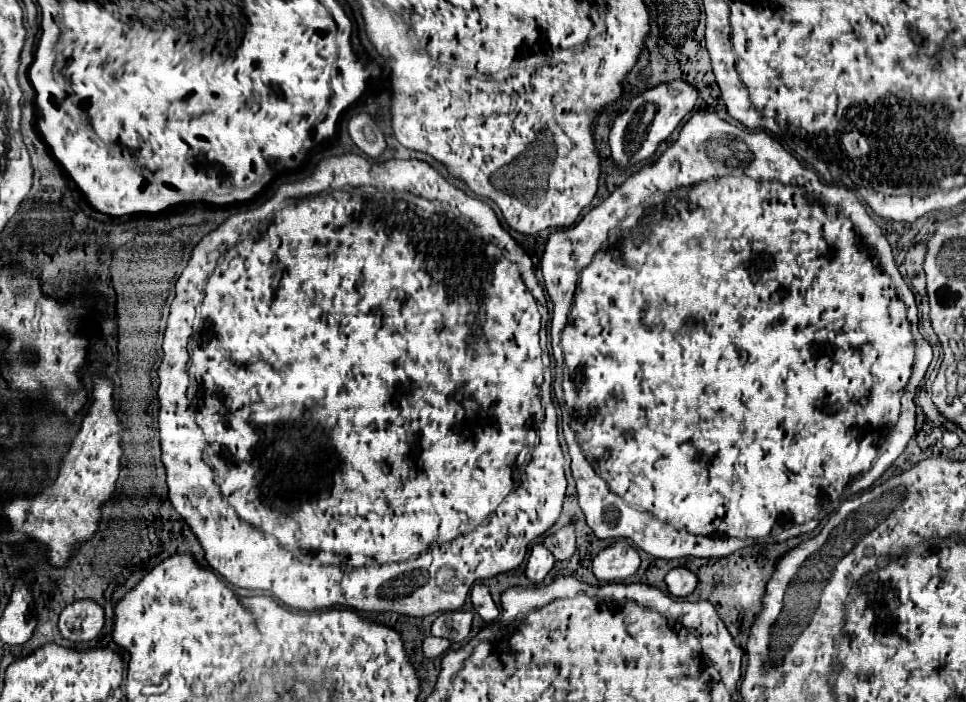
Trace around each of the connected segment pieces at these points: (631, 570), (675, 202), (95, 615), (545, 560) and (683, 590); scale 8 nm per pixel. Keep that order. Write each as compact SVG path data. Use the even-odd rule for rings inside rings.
M619 540L593 558L593 574L601 582L625 580L637 572L639 562L637 550L625 540Z
M697 110L689 118L689 122L685 122L685 126L681 128L679 138L655 162L649 162L641 166L635 174L631 174L623 184L619 184L609 194L609 198L605 198L599 206L589 210L579 224L565 230L551 232L541 258L541 272L543 272L545 288L553 302L553 318L551 318L553 358L557 368L561 368L565 356L565 366L567 366L563 376L563 392L565 392L565 404L571 412L571 426L565 416L563 434L569 444L569 456L573 460L571 470L577 482L579 508L583 510L587 524L591 526L597 538L629 538L647 554L655 558L667 558L667 560L681 558L681 556L697 556L697 558L729 556L731 552L739 550L743 542L747 542L741 538L761 538L771 534L775 528L789 530L791 526L801 526L817 518L819 510L827 512L827 506L831 506L831 502L839 502L839 494L843 494L843 490L851 482L855 482L859 474L865 474L869 468L871 470L865 476L869 476L869 484L873 484L897 460L897 456L905 450L907 442L915 432L913 396L932 362L933 349L919 331L915 297L897 270L897 264L891 254L891 246L887 248L887 238L883 236L881 228L873 222L873 218L867 214L867 210L851 190L843 186L823 183L814 170L805 168L794 154L783 148L775 138L771 138L763 130L745 130L741 126L721 120L711 110ZM583 452L595 464L599 474L595 472L591 462L583 458ZM697 534L727 534L735 538L697 536Z
M77 600L69 604L59 618L59 630L67 640L87 642L93 640L105 624L105 610L95 600Z
M535 544L531 548L531 554L529 554L529 560L527 560L527 568L525 568L525 574L531 582L541 582L549 570L553 568L555 564L555 558L553 554L543 546L543 544Z
M673 568L667 576L665 582L669 586L669 592L673 596L687 596L695 590L697 586L697 576L689 568Z

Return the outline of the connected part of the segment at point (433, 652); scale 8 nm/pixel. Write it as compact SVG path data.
M427 636L423 640L423 654L427 658L437 658L441 654L445 654L449 650L451 642L447 638L435 638L435 636Z

